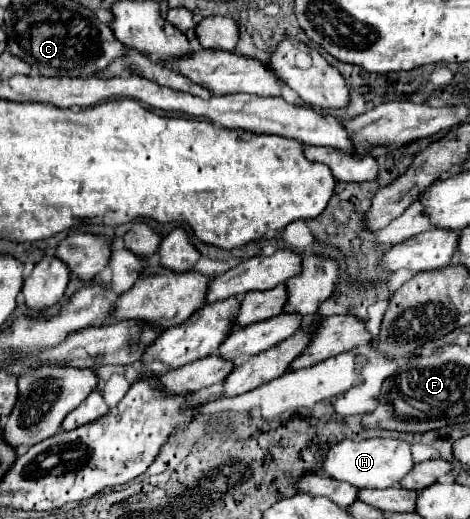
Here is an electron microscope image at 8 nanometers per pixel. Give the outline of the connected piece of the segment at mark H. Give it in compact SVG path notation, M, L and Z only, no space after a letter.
M344 439L330 447L326 459L322 461L322 471L330 479L346 481L358 489L386 489L400 483L400 479L412 469L412 453L410 445L400 439L362 439L352 441Z

